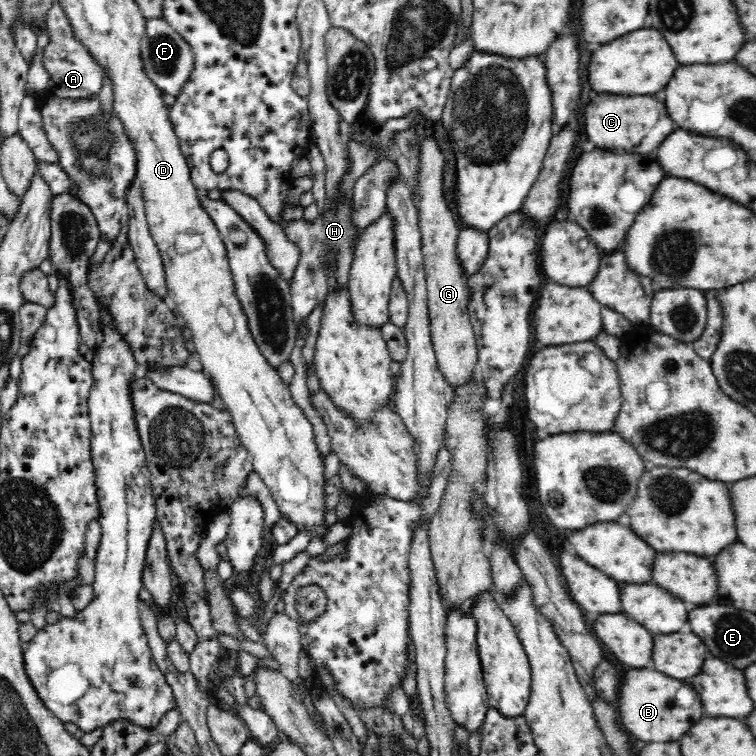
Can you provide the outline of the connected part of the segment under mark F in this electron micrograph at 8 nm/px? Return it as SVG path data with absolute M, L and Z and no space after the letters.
M164 18L147 20L146 34L141 39L140 50L142 51L142 61L144 61L144 66L149 77L153 78L154 83L166 94L175 97L178 94L182 94L186 82L192 76L195 64L194 51L192 51L190 44Z

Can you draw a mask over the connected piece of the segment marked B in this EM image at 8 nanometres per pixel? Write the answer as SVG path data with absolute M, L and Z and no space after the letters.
M630 670L628 674L624 674L618 700L622 726L626 726L626 730L638 736L640 740L652 740L652 742L680 740L680 736L684 736L704 716L704 708L698 696L694 696L696 700L692 702L690 708L682 708L676 702L676 698L680 696L680 688L684 688L680 680L668 678L656 670Z

